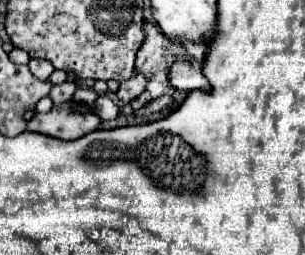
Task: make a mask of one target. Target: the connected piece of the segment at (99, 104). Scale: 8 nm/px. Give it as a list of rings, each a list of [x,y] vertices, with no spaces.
[[[99,97],[95,103],[93,103],[93,111],[101,117],[101,119],[117,119],[119,117],[119,107],[107,97]]]

